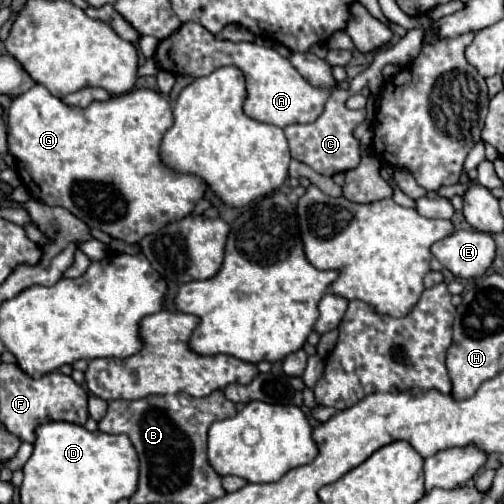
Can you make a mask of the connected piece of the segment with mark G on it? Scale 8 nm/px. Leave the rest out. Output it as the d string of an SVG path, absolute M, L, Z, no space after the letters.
M33 85L29 91L17 95L7 109L9 151L15 157L17 173L29 195L51 207L63 207L89 227L101 229L125 243L137 243L147 233L183 219L205 193L205 183L199 177L175 175L159 161L159 143L171 125L171 103L151 89L129 91L111 97L111 101L93 101L87 109L79 109L53 97L43 85Z

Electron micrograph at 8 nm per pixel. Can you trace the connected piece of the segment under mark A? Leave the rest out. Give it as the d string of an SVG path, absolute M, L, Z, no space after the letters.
M183 23L173 35L159 41L155 61L163 71L171 71L173 75L189 75L193 79L205 77L215 69L227 65L241 69L247 83L247 99L243 103L245 115L277 127L315 121L329 97L327 89L317 89L309 85L309 81L305 81L291 65L291 61L281 57L275 49L257 43L233 43L217 39L199 23Z

